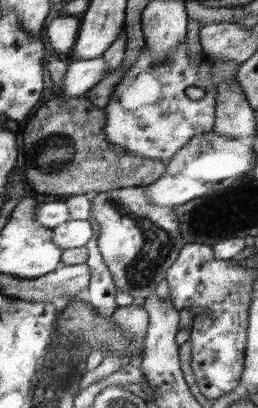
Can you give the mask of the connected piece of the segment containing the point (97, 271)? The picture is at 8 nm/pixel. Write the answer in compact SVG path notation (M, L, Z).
M90 213L88 219L92 223L94 234L85 247L88 249L88 260L85 265L90 271L90 280L88 280L88 289L84 294L86 302L90 303L96 313L102 317L111 317L117 308L115 295L117 291L116 283L103 261L102 254L98 250L98 235L100 235L100 224L96 222L94 214Z

